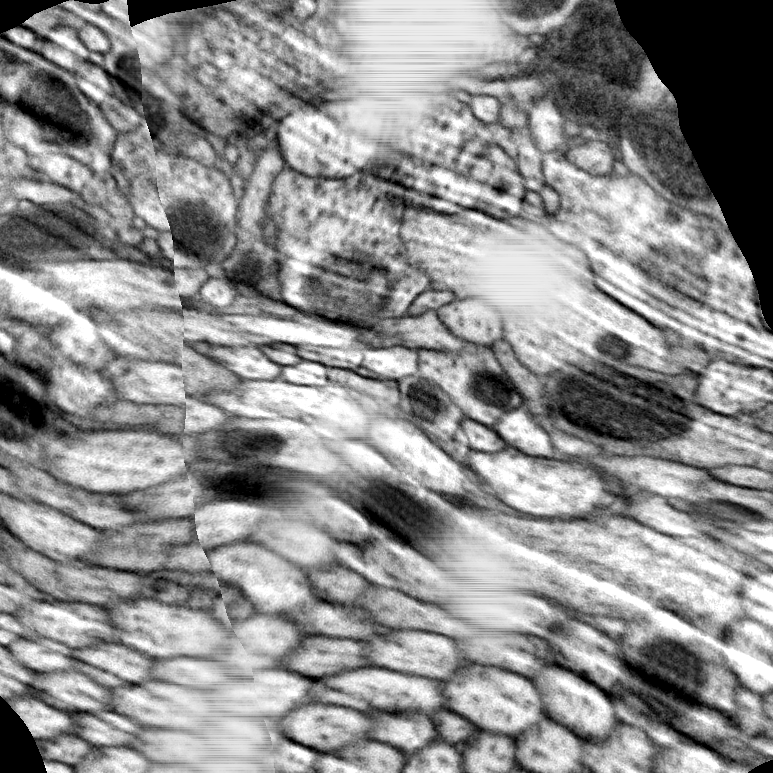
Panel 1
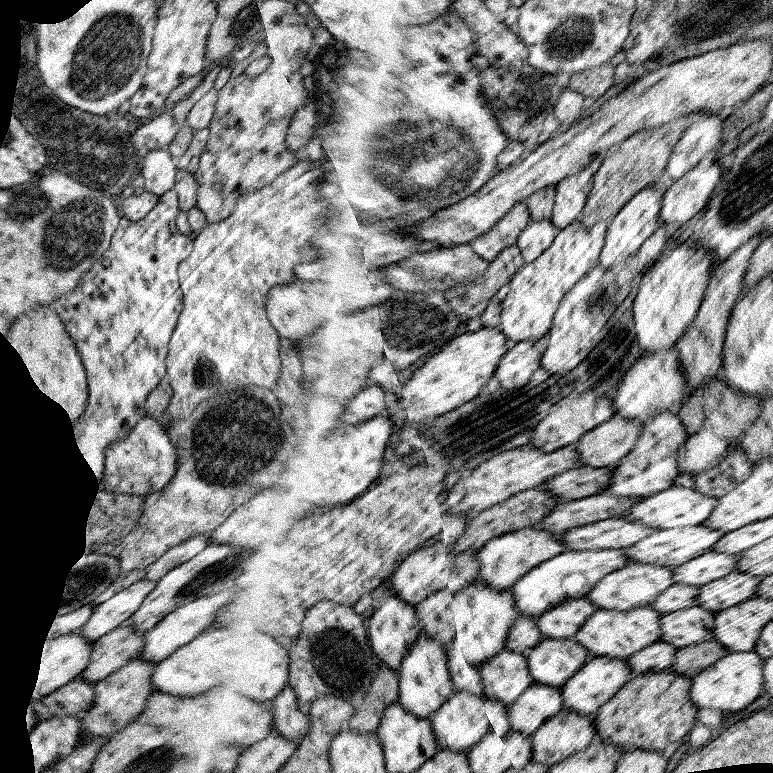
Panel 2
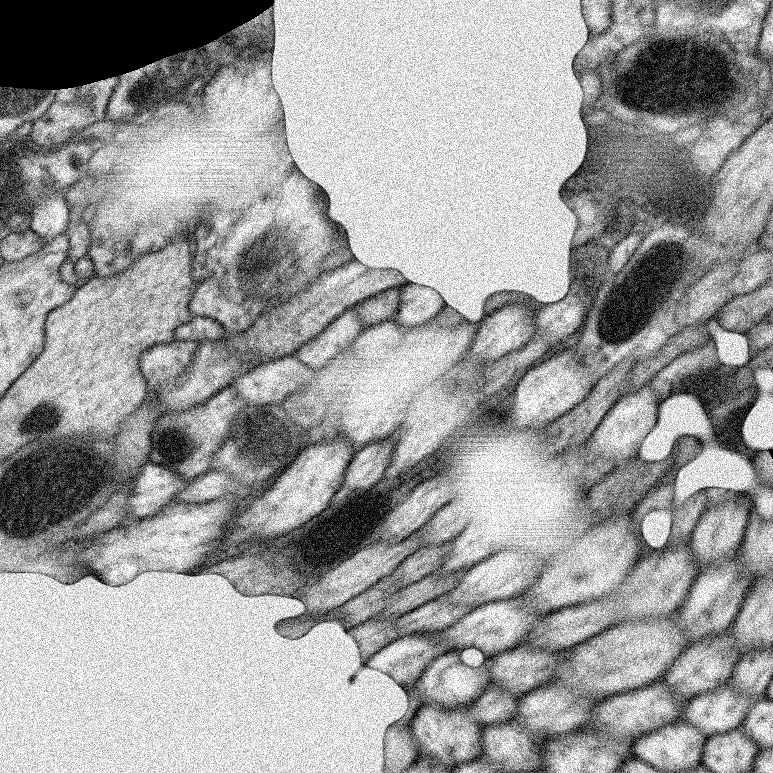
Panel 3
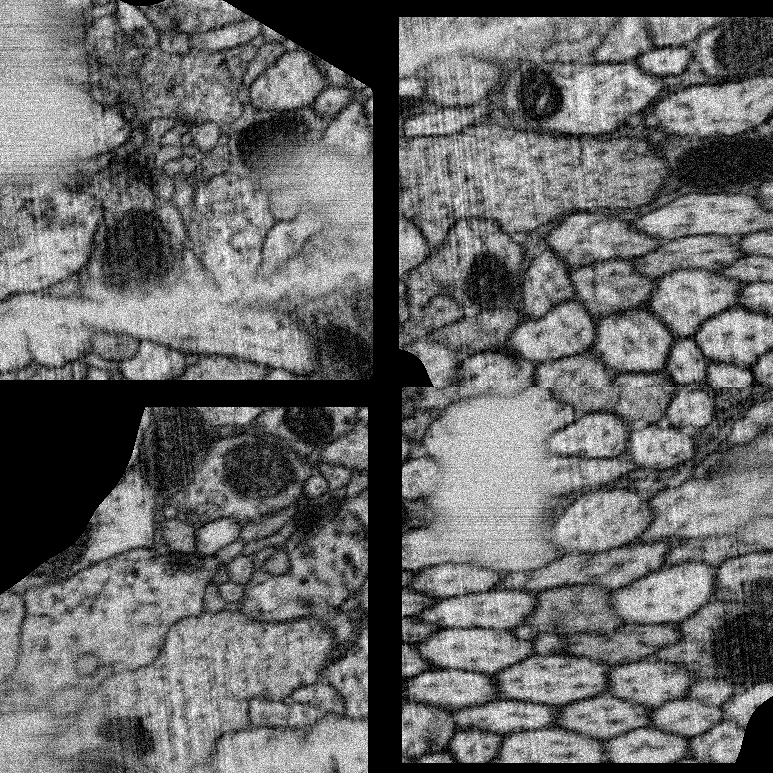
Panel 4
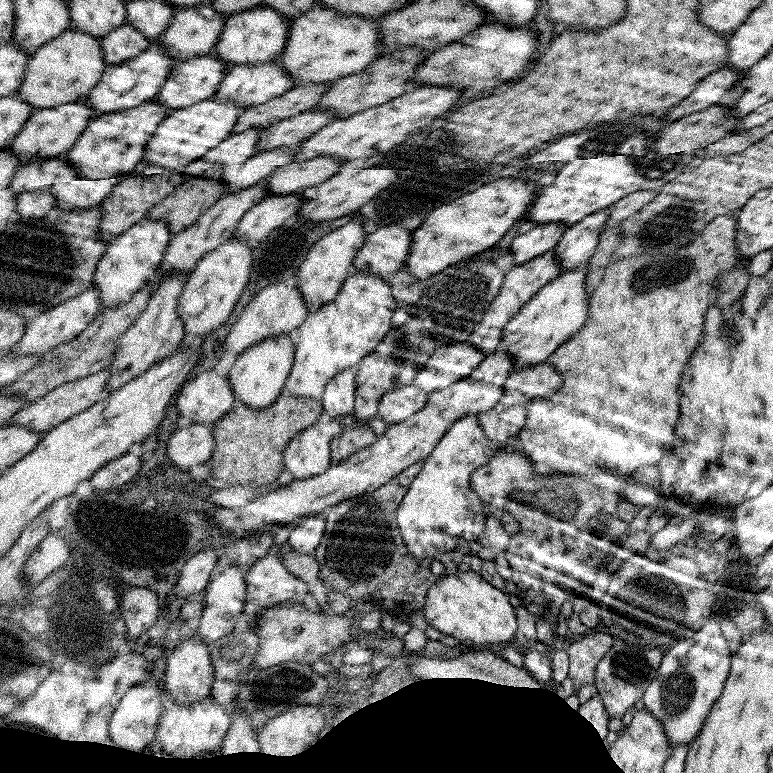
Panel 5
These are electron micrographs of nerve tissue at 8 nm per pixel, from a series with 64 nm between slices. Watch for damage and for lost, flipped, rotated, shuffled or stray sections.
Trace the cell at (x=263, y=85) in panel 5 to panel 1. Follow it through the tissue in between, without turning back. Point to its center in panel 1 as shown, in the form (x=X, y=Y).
(x=316, y=659)

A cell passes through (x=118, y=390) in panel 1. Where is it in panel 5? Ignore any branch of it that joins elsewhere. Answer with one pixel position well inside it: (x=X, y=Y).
(x=257, y=377)

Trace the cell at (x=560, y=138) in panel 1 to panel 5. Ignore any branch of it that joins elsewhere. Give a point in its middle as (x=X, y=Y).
(x=677, y=527)

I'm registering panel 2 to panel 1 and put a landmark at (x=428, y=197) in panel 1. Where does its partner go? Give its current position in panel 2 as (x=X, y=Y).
(x=290, y=147)

